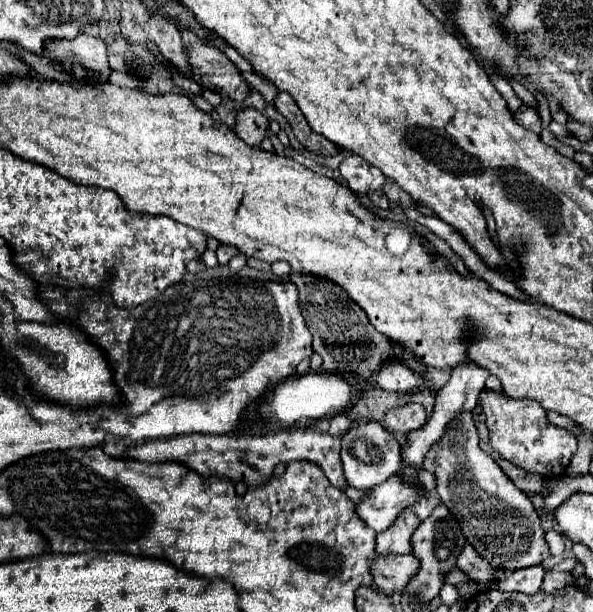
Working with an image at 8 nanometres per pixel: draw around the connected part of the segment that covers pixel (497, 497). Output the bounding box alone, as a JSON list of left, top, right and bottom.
[424,413,550,571]

